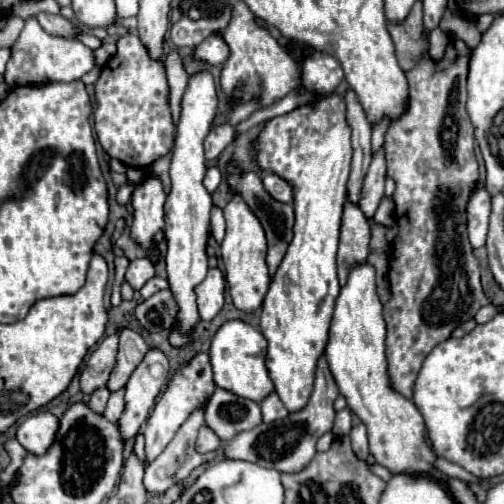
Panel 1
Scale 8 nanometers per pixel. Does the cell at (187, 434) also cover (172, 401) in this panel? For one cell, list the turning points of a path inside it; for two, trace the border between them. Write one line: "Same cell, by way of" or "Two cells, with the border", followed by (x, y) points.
Two cells, with the border (146, 467), (165, 450), (169, 442), (175, 437), (177, 430), (188, 418), (188, 415), (193, 410), (196, 410), (197, 406), (208, 401)

